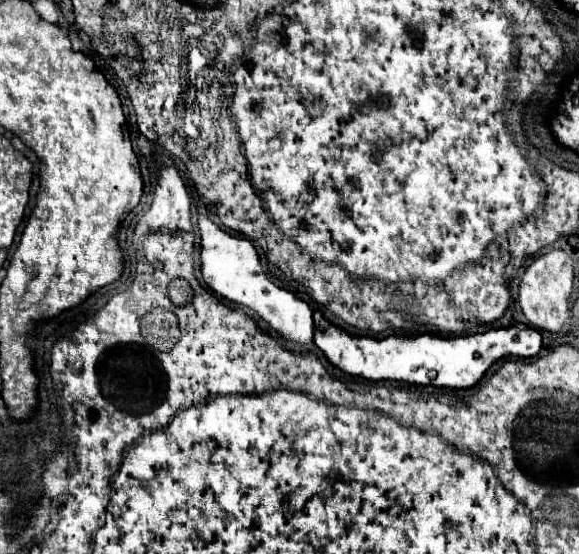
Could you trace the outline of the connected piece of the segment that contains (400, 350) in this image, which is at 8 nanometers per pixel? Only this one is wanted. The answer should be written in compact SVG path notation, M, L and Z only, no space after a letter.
M315 312L315 346L327 356L327 360L339 370L361 376L367 380L403 380L421 386L441 386L441 388L471 388L475 386L487 368L501 358L533 358L543 348L541 332L529 328L527 324L513 324L509 328L487 330L483 334L459 336L459 338L439 338L433 334L421 334L415 338L387 336L383 340L373 340L367 336L349 336L327 322L321 312Z

